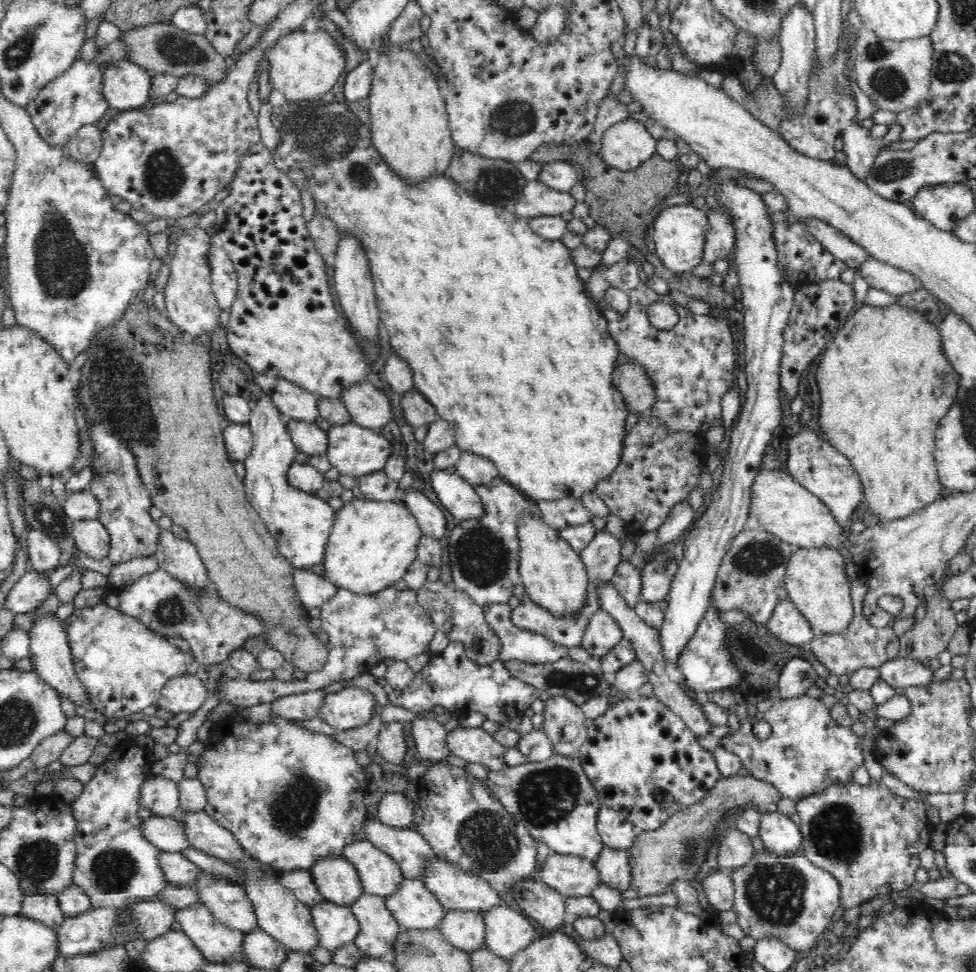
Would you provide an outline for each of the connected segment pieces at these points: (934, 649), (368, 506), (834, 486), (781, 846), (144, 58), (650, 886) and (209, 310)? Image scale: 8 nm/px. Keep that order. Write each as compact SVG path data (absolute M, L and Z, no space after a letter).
M939 592L935 596L927 597L926 603L927 609L922 622L900 636L900 651L895 659L908 658L926 663L947 650L959 627L954 619L954 609L950 607L948 599L939 596Z
M353 498L335 512L324 548L323 577L338 588L356 594L376 594L398 582L414 560L423 532L418 521L398 501L380 502Z
M801 428L787 442L786 472L830 509L830 513L834 515L834 519L844 532L849 531L849 525L854 519L853 512L860 510L864 493L858 473L840 451L818 437L814 431Z
M764 811L760 814L758 835L763 846L770 853L798 854L798 848L802 845L802 833L790 817L778 811Z
M172 23L140 24L130 30L121 30L117 40L122 41L126 58L145 70L169 72L176 77L195 74L203 76L210 85L222 80L228 68L224 57L216 52L204 35L182 30Z
M733 775L722 778L701 801L673 814L659 829L637 831L634 844L627 851L630 865L629 888L636 890L639 897L652 896L668 891L674 878L689 881L704 864L706 848L710 844L718 844L716 828L730 808L777 803L782 798L784 796L775 786L752 776Z
M200 228L186 229L177 240L176 253L168 264L170 276L164 289L165 312L168 318L181 332L190 334L193 338L213 332L218 326L220 305L211 288L211 271L208 266L208 248L211 236Z

